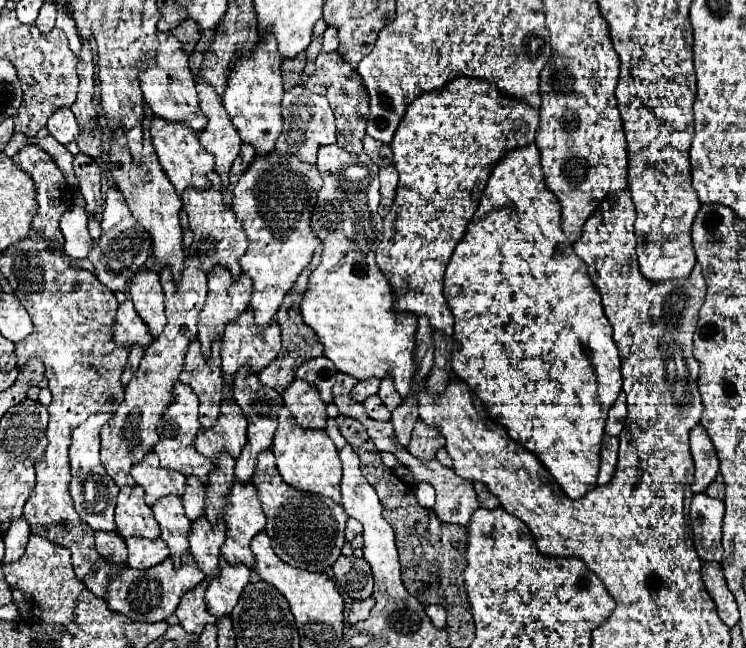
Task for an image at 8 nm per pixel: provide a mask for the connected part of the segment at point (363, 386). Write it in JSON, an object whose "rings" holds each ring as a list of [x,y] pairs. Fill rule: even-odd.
{"rings":[[[368,378],[368,380],[362,380],[354,386],[354,390],[350,392],[350,398],[354,398],[356,402],[364,402],[364,398],[372,396],[378,392],[378,386],[380,386],[380,380],[378,378]]]}

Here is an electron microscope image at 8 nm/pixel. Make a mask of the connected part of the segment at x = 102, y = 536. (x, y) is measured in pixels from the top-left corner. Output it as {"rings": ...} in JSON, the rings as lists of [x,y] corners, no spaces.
{"rings":[[[96,532],[96,546],[98,552],[106,558],[112,558],[112,562],[126,562],[126,542],[120,534],[114,532]]]}

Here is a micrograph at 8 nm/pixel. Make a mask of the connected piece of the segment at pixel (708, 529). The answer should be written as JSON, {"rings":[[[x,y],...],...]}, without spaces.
{"rings":[[[706,492],[694,494],[690,504],[690,520],[694,530],[694,546],[702,562],[722,560],[722,532],[720,524],[724,518],[724,502],[708,496]]]}

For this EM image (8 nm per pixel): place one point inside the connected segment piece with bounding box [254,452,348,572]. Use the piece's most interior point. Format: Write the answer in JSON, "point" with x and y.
{"point":[307,531]}

